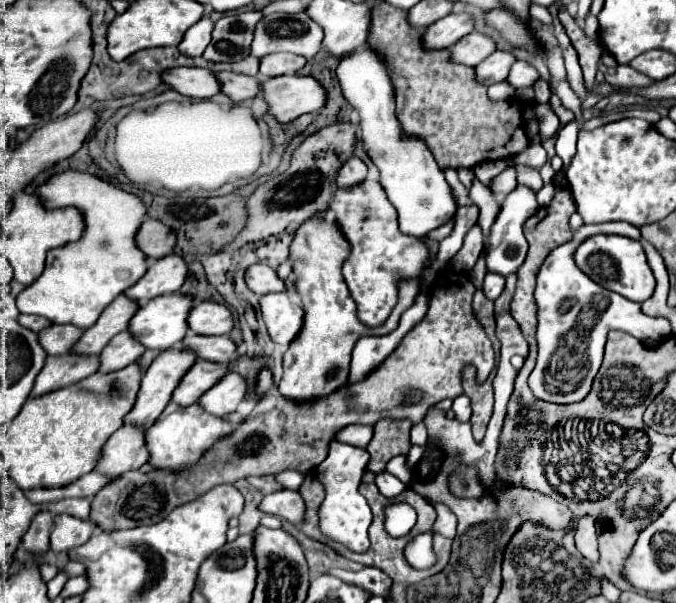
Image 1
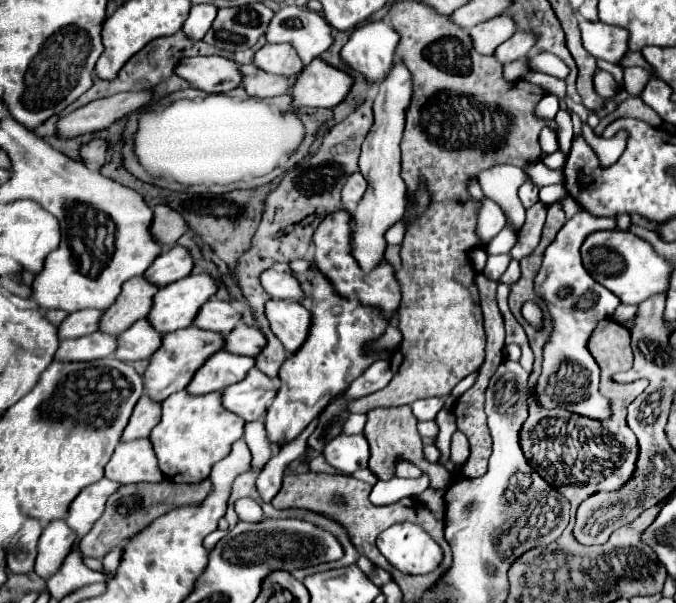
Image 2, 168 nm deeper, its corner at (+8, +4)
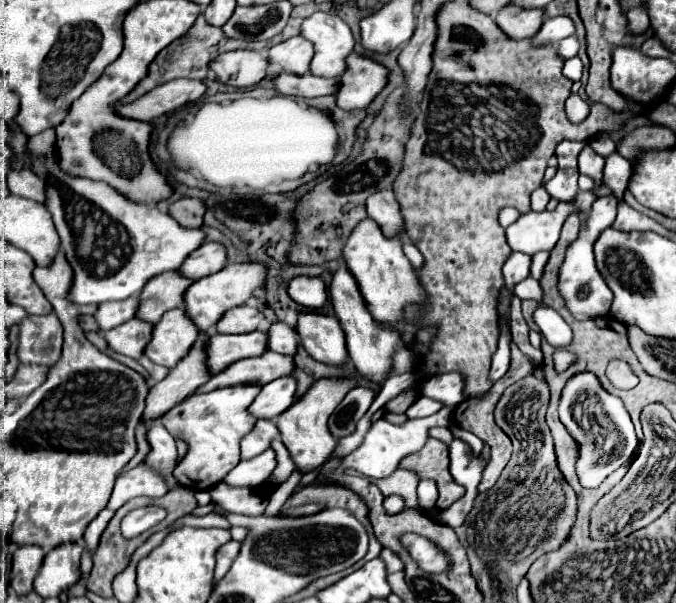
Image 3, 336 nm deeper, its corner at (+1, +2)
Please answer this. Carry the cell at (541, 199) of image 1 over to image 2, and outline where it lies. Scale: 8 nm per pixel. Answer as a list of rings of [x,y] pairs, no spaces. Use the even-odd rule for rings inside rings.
[[[562,183],[541,187],[538,194],[539,200],[547,205],[554,203],[566,195],[567,191]]]

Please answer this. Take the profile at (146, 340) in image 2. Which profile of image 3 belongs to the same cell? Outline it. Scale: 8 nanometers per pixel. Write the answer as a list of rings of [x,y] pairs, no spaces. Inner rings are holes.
[[[182,307],[172,309],[168,313],[164,313],[164,317],[160,319],[160,323],[156,323],[154,331],[152,331],[152,339],[146,347],[146,356],[152,359],[158,365],[166,365],[166,367],[176,367],[176,363],[188,355],[188,349],[194,345],[198,337],[198,329],[192,323],[192,319],[186,315],[186,311]]]

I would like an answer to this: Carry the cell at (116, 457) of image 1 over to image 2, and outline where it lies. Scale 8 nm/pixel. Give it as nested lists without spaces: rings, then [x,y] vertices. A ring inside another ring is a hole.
[[[143,395],[133,409],[133,415],[121,435],[121,441],[127,443],[149,437],[151,429],[159,423],[159,419],[161,419],[161,405],[153,403],[147,395]]]

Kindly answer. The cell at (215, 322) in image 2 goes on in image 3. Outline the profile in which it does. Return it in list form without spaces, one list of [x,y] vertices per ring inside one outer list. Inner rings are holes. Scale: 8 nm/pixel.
[[[240,305],[224,313],[224,317],[218,321],[216,329],[220,333],[250,333],[256,331],[264,321],[262,311],[258,311],[254,305]]]

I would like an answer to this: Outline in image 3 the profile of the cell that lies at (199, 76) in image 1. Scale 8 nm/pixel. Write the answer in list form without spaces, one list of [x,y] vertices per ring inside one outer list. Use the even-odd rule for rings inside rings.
[[[238,49],[228,51],[216,57],[210,63],[210,69],[216,73],[216,77],[224,85],[232,87],[254,87],[266,77],[268,69],[268,57],[260,51],[250,49]]]

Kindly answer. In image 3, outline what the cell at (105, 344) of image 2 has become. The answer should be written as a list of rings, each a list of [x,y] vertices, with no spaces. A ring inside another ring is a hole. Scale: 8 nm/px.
[[[132,317],[132,321],[126,321],[124,325],[106,331],[104,337],[114,351],[140,359],[144,355],[148,339],[152,339],[152,329],[154,329],[152,323]]]

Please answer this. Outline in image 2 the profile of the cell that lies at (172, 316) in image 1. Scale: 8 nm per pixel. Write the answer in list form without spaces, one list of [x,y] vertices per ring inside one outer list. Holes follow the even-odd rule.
[[[193,273],[165,285],[153,297],[153,311],[147,319],[155,331],[173,333],[193,323],[201,305],[217,291],[217,283],[207,273]]]

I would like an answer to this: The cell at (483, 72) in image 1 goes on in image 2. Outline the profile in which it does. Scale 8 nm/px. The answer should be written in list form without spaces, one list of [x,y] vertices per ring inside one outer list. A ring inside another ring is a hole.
[[[517,31],[515,35],[511,35],[505,43],[501,43],[497,47],[497,51],[493,53],[493,57],[499,61],[499,63],[511,63],[511,61],[517,61],[517,59],[525,59],[531,49],[535,45],[535,37],[531,33],[523,33],[523,31]]]

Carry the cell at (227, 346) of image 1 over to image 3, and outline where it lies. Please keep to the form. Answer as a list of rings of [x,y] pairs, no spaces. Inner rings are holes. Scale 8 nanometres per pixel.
[[[278,321],[268,329],[268,349],[284,355],[296,355],[298,351],[298,333],[294,327]]]

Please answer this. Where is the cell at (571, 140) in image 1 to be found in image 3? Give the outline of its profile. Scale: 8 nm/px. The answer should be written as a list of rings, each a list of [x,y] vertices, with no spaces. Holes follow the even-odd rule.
[[[572,93],[568,97],[568,101],[566,101],[566,113],[568,113],[568,117],[574,123],[580,123],[588,115],[588,111],[590,111],[590,105],[578,93]]]

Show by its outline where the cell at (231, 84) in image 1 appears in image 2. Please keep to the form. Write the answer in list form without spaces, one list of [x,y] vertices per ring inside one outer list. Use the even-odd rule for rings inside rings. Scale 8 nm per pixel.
[[[241,65],[241,77],[243,77],[241,87],[247,91],[247,95],[259,97],[259,99],[283,95],[293,85],[291,77],[271,75],[271,73],[257,69],[255,65]]]

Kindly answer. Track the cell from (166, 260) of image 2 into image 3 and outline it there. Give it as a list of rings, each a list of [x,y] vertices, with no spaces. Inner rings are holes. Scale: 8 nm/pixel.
[[[206,241],[200,249],[196,249],[180,267],[180,273],[190,279],[202,279],[204,275],[212,275],[228,263],[228,255],[222,243]]]

